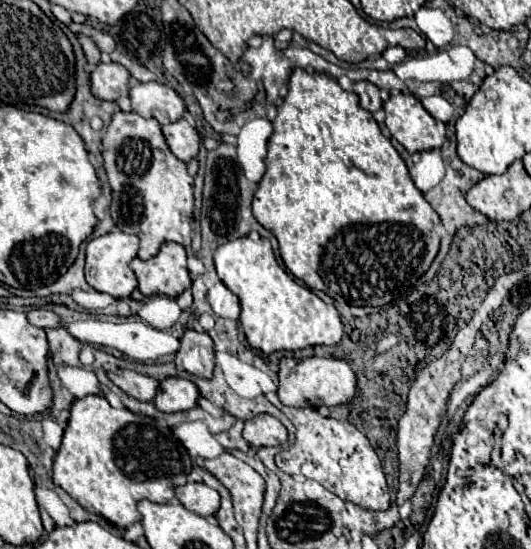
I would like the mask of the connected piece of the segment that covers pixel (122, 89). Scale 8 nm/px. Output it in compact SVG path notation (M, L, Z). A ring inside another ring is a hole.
M98 62L90 72L90 90L100 100L128 96L128 70L116 62Z

